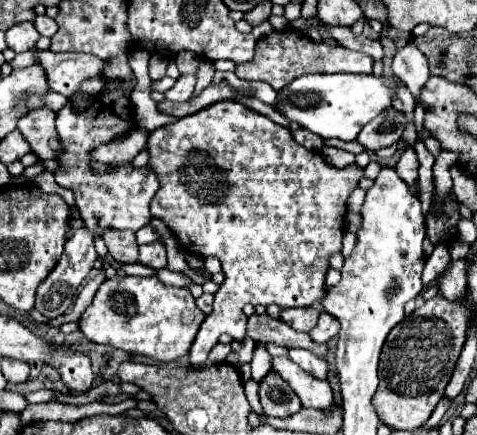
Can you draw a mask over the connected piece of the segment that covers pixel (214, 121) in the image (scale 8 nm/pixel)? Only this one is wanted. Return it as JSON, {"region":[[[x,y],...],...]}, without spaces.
{"region":[[[232,101],[214,103],[172,125],[156,129],[148,137],[148,147],[148,165],[160,179],[160,189],[150,203],[152,215],[170,227],[184,251],[200,257],[218,257],[226,275],[216,293],[214,309],[204,319],[190,349],[192,365],[206,361],[222,333],[228,333],[236,341],[246,337],[246,315],[242,313],[246,303],[310,307],[324,297],[328,257],[342,249],[346,199],[358,185],[364,169],[356,165],[346,169],[332,167],[318,151],[308,151],[298,145],[290,129]]]}

